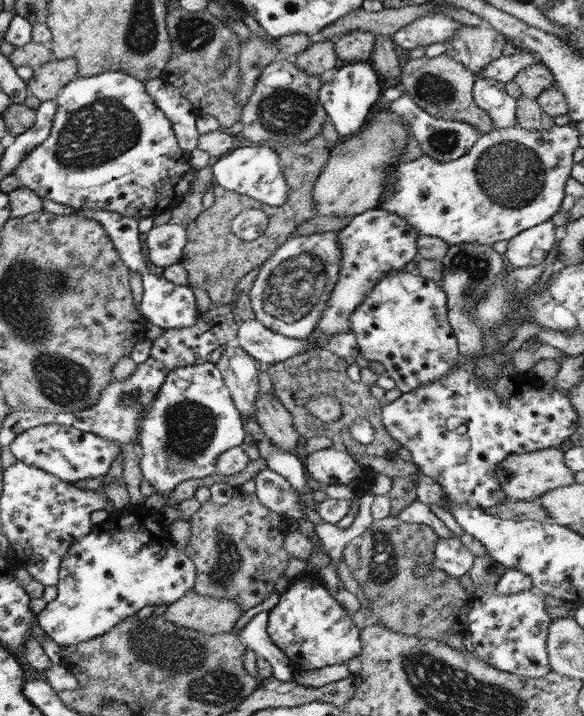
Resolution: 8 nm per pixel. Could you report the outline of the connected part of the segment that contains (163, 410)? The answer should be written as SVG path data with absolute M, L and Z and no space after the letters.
M205 362L199 365L178 367L167 374L150 408L142 412L137 444L141 447L139 467L142 480L153 491L167 497L182 481L196 477L212 478L218 457L232 447L238 447L245 438L242 420L231 401L221 374L214 364Z

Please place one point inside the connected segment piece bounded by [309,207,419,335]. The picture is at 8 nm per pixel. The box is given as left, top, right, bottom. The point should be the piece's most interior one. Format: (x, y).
(375, 242)

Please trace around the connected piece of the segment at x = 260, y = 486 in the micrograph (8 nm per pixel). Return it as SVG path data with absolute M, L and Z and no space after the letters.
M263 469L254 479L256 498L262 506L289 520L306 519L297 503L298 495L279 474Z

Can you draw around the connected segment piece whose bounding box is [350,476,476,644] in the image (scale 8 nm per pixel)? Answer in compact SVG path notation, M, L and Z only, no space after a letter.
M394 477L391 490L388 494L390 513L383 519L373 519L370 526L363 530L357 542L357 568L350 570L353 580L359 585L361 594L367 599L365 618L368 623L374 623L387 631L411 636L417 639L432 639L445 644L446 637L453 634L465 634L467 629L467 614L472 606L476 594L465 591L458 580L444 574L439 569L432 568L430 572L420 578L415 578L412 573L414 565L432 565L434 549L438 537L429 526L421 524L406 524L395 517L399 511L408 507L416 500L416 480L414 477Z

